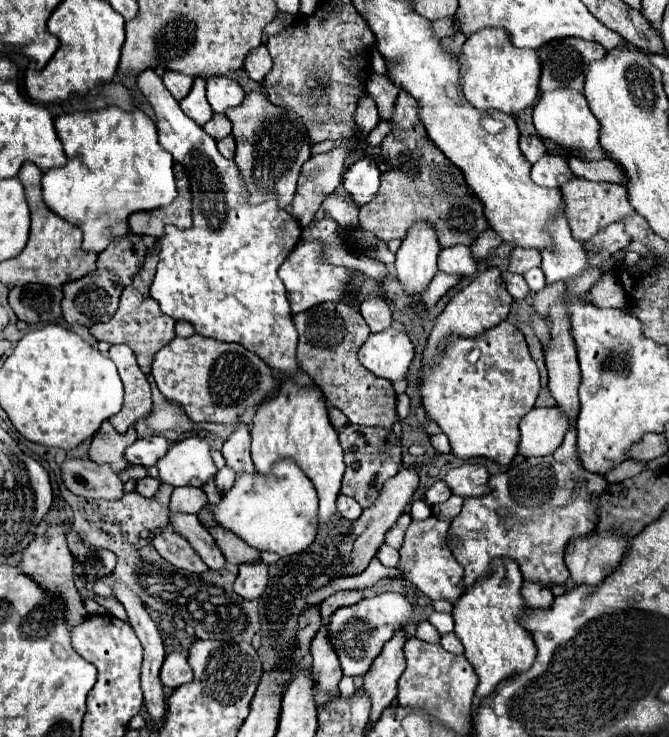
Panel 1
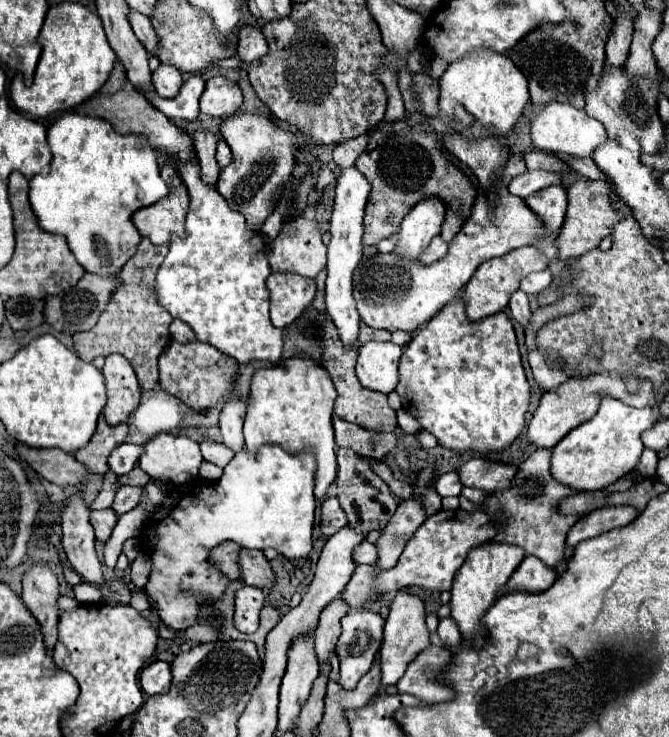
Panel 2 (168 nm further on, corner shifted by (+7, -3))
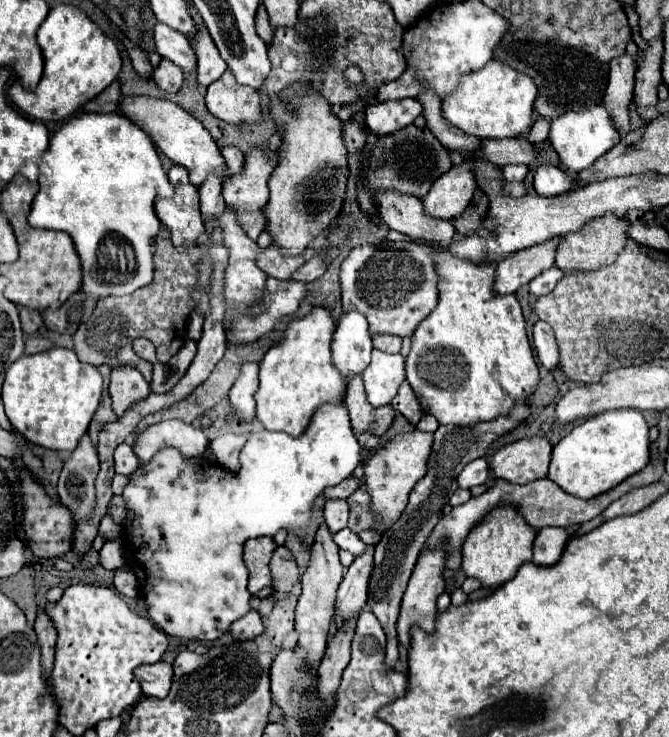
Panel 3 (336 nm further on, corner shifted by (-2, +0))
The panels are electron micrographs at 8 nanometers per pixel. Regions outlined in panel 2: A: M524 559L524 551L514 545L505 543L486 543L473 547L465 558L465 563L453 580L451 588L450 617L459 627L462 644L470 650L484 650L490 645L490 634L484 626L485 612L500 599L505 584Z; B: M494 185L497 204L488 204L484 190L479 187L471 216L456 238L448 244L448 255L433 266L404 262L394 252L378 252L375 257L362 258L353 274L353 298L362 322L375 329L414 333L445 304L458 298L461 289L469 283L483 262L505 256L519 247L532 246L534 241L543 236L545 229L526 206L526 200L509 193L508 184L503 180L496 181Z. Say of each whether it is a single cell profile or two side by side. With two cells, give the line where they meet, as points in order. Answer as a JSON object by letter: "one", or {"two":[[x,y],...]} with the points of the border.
{"A":"one","B":"one"}

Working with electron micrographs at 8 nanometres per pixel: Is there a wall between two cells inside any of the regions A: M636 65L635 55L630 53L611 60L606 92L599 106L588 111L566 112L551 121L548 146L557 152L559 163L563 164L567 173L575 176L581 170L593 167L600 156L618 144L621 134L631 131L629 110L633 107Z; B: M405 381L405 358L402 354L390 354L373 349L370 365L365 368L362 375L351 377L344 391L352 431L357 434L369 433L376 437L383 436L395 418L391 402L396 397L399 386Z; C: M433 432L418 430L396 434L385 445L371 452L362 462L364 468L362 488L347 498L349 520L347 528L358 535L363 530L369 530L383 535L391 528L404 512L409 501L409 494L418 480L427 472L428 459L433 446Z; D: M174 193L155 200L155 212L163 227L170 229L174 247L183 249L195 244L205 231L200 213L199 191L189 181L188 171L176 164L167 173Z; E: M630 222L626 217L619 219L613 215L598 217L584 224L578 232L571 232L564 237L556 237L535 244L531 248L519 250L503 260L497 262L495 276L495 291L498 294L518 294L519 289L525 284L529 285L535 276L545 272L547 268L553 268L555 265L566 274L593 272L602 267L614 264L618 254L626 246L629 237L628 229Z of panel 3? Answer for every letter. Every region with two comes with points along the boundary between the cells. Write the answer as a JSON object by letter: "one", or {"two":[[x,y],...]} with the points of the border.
{"A":{"two":[[599,105],[609,115],[611,125],[620,134]]},"B":{"two":[[361,375],[360,378],[366,398],[375,407],[386,404],[390,405]]},"C":{"two":[[362,488],[365,489],[369,497],[369,509],[375,518],[370,526],[371,528]]},"D":"one","E":{"two":[[563,237],[555,251],[555,264]]}}

